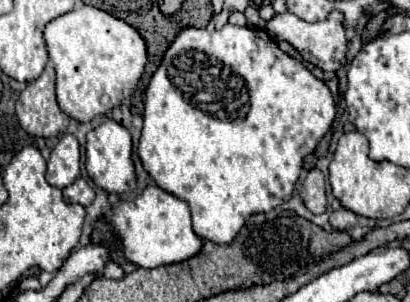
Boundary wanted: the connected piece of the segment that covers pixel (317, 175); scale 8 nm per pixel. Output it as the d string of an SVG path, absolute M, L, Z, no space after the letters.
M318 168L308 170L300 196L312 214L326 212L326 194L324 194L324 174Z

